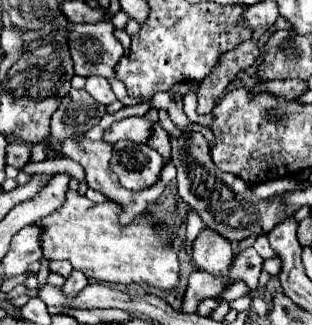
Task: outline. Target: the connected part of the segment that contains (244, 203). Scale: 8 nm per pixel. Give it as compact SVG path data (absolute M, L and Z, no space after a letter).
M185 133L183 137L171 137L171 163L177 167L177 189L189 209L197 211L205 227L219 233L231 243L239 243L251 235L267 235L277 225L279 199L259 199L253 189L231 173L215 169L209 153L209 143L201 133Z

